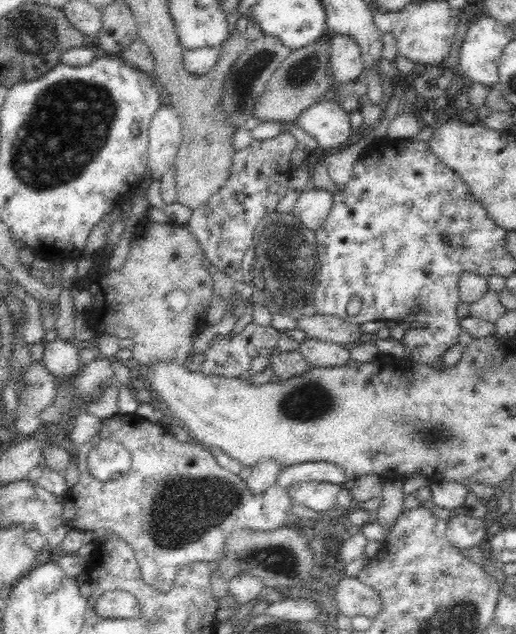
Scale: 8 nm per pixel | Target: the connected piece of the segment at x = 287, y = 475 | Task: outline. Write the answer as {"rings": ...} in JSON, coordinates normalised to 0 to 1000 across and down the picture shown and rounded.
{"rings":[[[597,729],[583,732],[566,732],[548,737],[537,748],[533,763],[556,773],[562,767],[578,760],[636,760],[641,763],[669,763],[669,744],[649,730],[632,729]]]}

